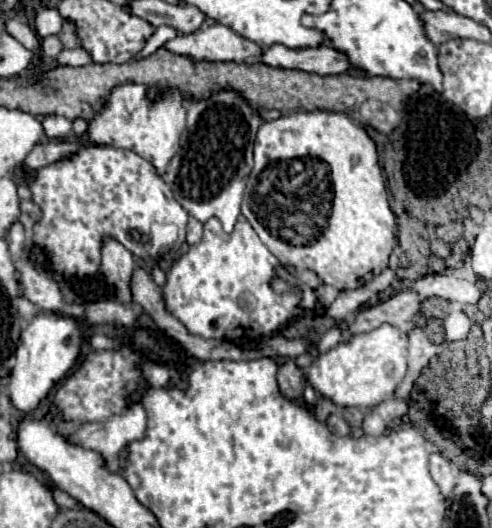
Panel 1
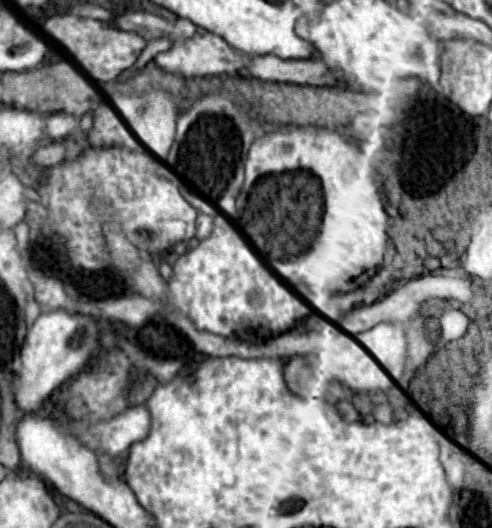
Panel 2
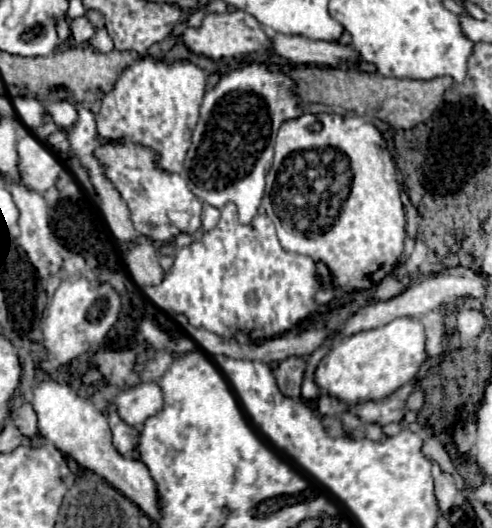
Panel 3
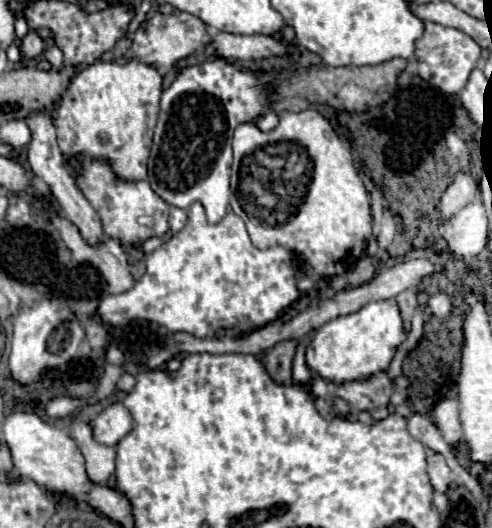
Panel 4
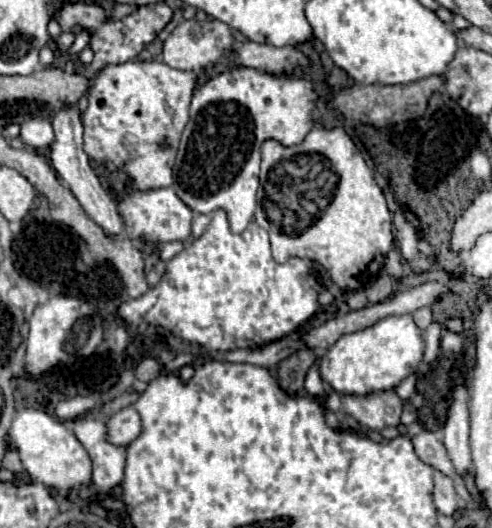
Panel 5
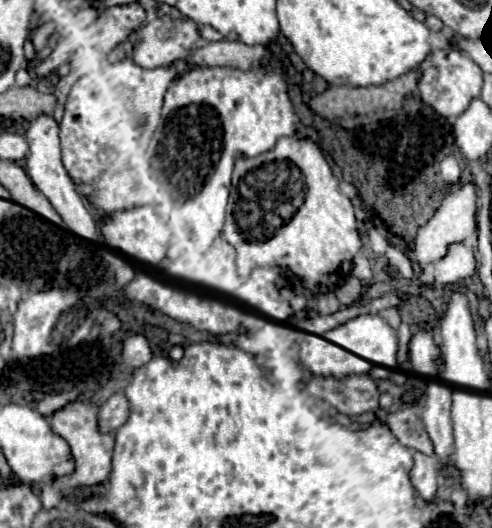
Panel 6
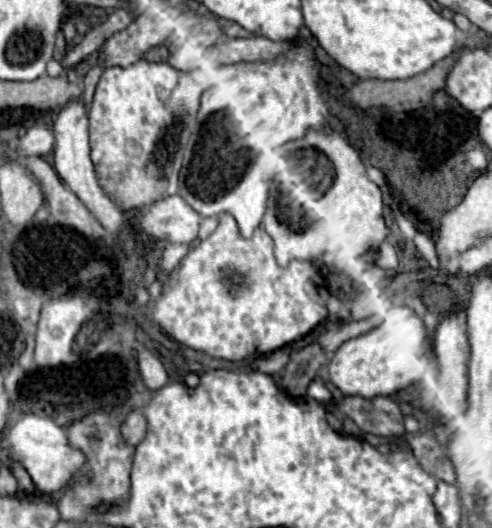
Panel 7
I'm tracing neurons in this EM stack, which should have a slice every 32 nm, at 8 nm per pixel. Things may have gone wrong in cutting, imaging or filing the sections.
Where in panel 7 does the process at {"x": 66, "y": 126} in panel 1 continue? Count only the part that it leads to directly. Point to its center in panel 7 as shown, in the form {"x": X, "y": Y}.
{"x": 38, "y": 142}

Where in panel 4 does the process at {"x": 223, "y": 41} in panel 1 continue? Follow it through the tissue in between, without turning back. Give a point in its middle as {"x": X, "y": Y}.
{"x": 162, "y": 41}

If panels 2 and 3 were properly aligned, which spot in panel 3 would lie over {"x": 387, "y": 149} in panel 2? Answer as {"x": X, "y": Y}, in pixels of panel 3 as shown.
{"x": 411, "y": 147}

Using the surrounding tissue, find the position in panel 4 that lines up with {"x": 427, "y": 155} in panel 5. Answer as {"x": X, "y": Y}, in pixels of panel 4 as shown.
{"x": 402, "y": 135}

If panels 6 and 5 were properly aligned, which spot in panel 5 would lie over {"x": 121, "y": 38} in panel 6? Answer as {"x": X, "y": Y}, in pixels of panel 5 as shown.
{"x": 152, "y": 36}

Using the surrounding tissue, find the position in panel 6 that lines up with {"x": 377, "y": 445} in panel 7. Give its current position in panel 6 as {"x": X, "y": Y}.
{"x": 349, "y": 425}

